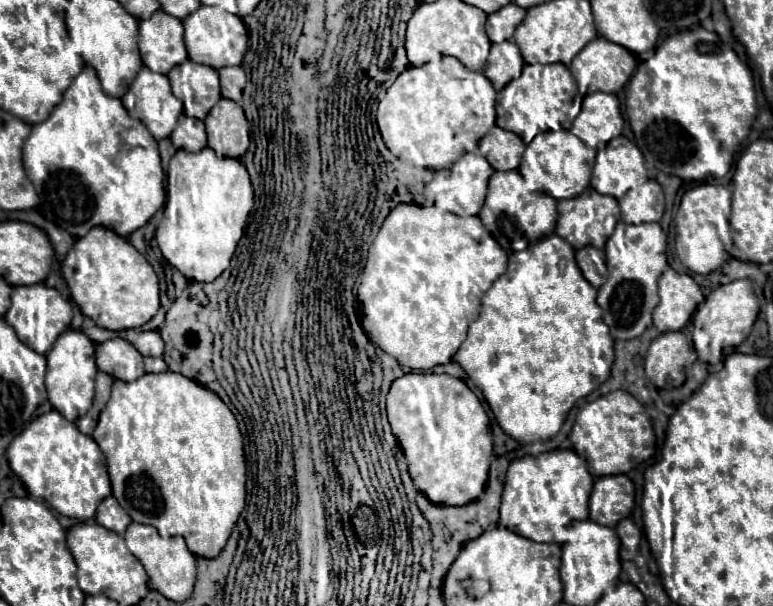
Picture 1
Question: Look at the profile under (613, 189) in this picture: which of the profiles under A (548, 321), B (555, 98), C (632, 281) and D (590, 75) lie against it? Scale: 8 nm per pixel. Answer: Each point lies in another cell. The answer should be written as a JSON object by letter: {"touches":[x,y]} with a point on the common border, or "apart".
{"A":"apart","B":"apart","C":"apart","D":"apart"}

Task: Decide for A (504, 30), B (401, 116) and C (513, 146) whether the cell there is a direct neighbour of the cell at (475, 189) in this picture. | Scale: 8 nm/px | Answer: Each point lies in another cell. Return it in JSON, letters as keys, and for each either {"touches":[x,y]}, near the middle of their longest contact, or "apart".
{"A":"apart","B":{"touches":[456,160]},"C":{"touches":[487,160]}}

